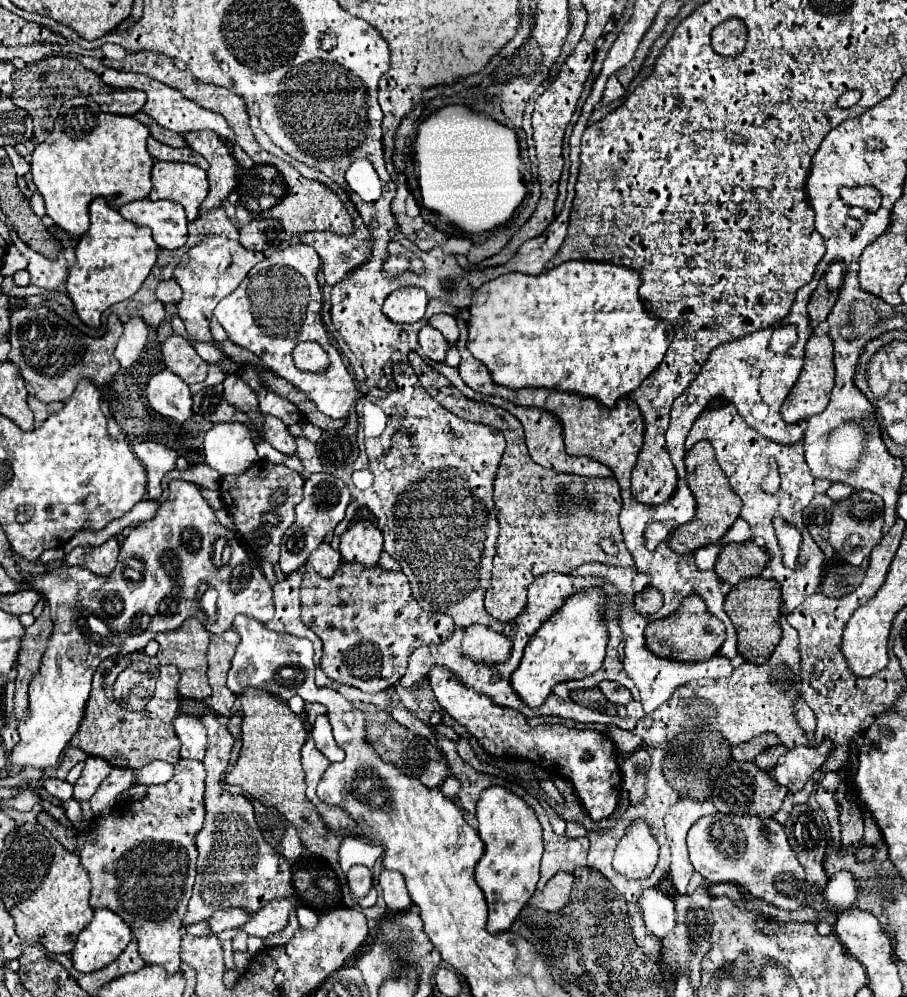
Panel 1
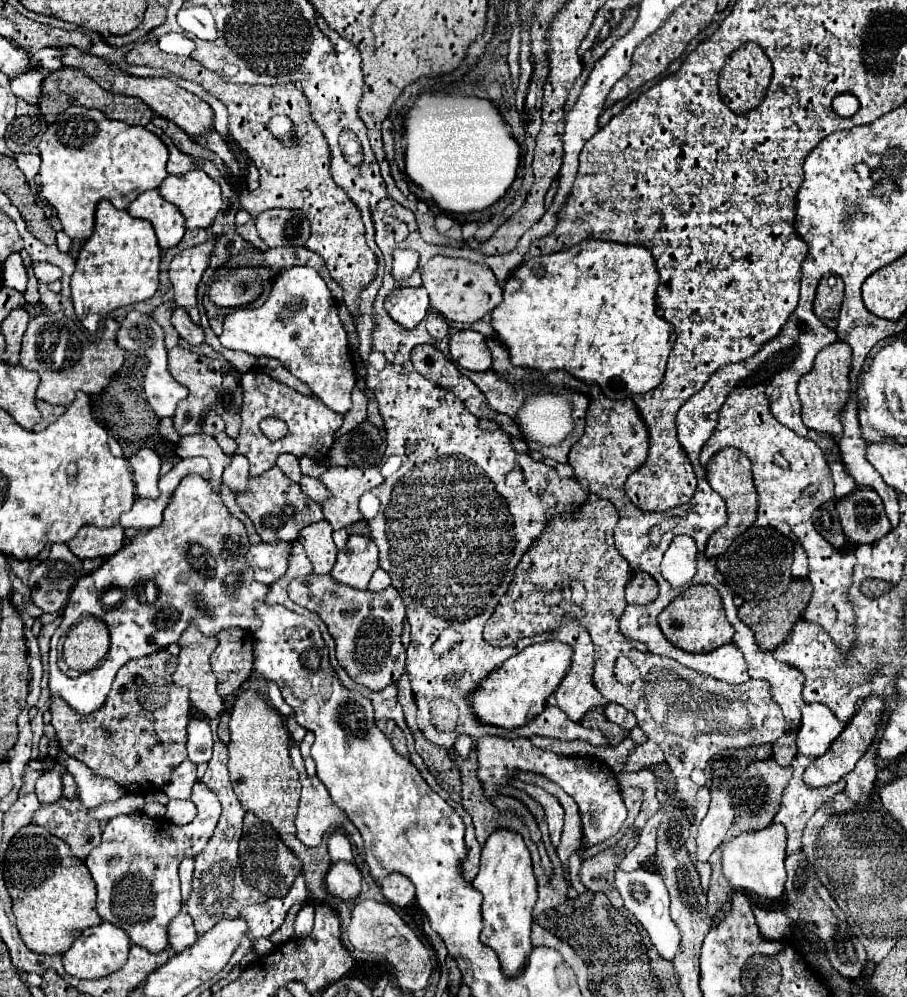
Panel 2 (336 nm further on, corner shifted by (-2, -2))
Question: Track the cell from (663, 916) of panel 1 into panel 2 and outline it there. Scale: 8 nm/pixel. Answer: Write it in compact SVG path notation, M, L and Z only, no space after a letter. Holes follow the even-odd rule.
M616 868L614 874L616 874L614 886L624 900L624 908L630 910L640 920L640 924L646 928L658 954L666 960L672 960L672 956L676 954L678 942L680 942L680 934L678 934L678 928L674 926L674 922L670 918L670 898L668 898L668 890L662 882L662 876L648 872L648 870L642 870L642 868L634 870L634 872L624 872L624 870Z

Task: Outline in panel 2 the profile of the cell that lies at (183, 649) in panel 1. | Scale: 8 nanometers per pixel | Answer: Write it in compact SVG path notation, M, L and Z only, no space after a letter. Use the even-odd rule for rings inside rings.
M190 626L178 640L178 646L180 646L180 654L178 654L178 666L176 666L176 672L172 674L172 680L176 686L186 686L190 690L190 702L202 712L206 714L208 718L216 718L224 704L222 704L222 698L218 696L216 692L216 678L210 670L210 654L214 652L218 640L216 638L208 638L204 636L196 626Z

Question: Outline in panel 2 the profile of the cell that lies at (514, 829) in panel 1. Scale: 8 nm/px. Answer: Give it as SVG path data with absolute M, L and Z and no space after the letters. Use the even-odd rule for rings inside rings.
M496 828L482 848L480 872L472 880L472 884L478 892L482 892L484 898L482 900L484 928L480 940L498 954L502 970L508 976L518 976L518 972L526 962L526 956L532 950L530 944L532 908L538 898L538 880L524 838L514 830Z

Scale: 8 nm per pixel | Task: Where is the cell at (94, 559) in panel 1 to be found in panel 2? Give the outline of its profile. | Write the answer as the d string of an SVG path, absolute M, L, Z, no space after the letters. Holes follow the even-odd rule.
M120 524L112 528L82 526L78 534L68 542L68 548L80 558L108 558L124 546L124 530Z

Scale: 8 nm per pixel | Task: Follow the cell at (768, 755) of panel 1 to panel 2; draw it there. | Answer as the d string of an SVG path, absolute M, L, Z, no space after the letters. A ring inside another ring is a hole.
M786 732L772 744L772 758L780 766L788 766L794 756L796 756L796 734Z

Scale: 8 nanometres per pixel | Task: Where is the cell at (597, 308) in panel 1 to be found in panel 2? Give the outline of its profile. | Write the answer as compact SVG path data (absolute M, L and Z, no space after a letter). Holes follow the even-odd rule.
M584 240L578 246L572 246L562 252L554 252L548 256L538 256L538 258L528 258L518 270L510 274L510 278L504 284L504 300L498 304L498 308L492 310L492 328L500 336L502 344L508 348L510 362L512 366L528 368L528 370L538 370L542 374L564 370L570 376L586 382L586 384L598 384L602 392L612 398L630 398L634 394L646 394L648 390L656 388L664 376L666 370L666 360L672 350L672 344L676 340L672 324L668 324L664 318L656 314L656 286L658 286L658 272L652 254L644 246L628 246L628 244L616 244L616 242L602 242L602 240Z

